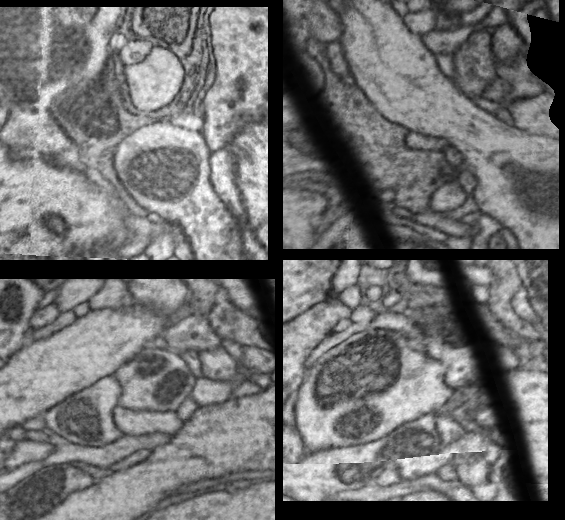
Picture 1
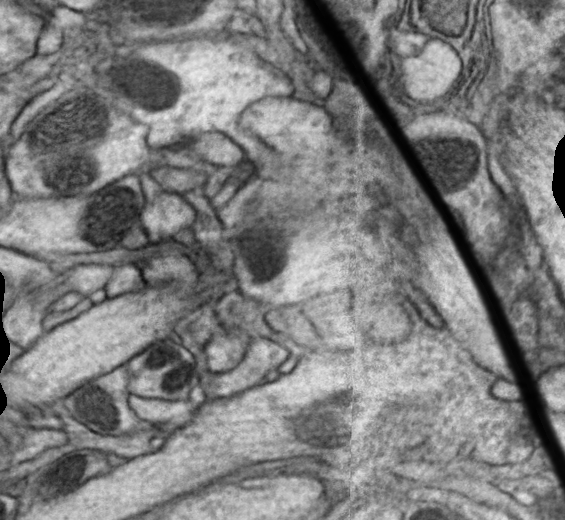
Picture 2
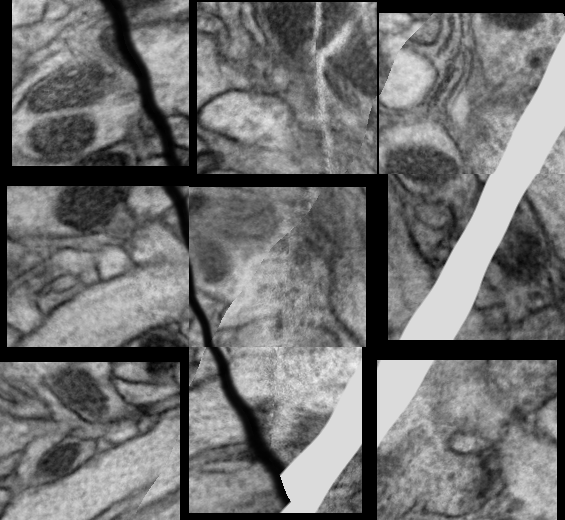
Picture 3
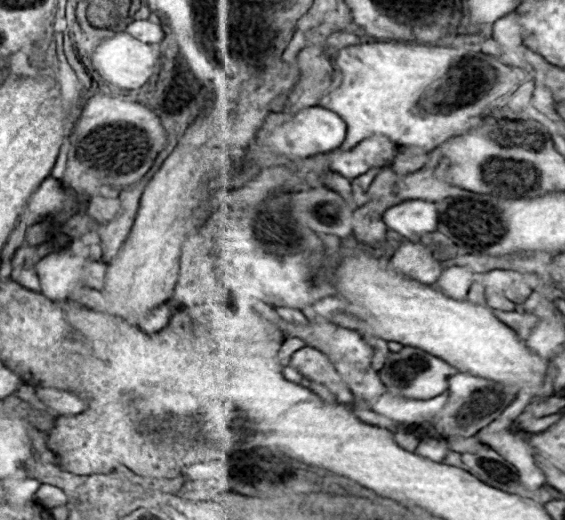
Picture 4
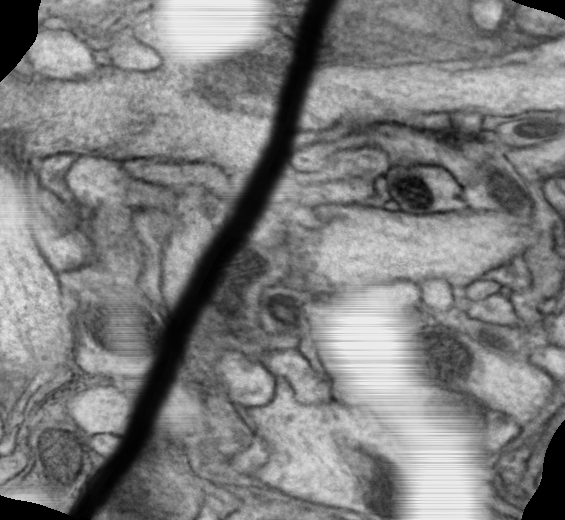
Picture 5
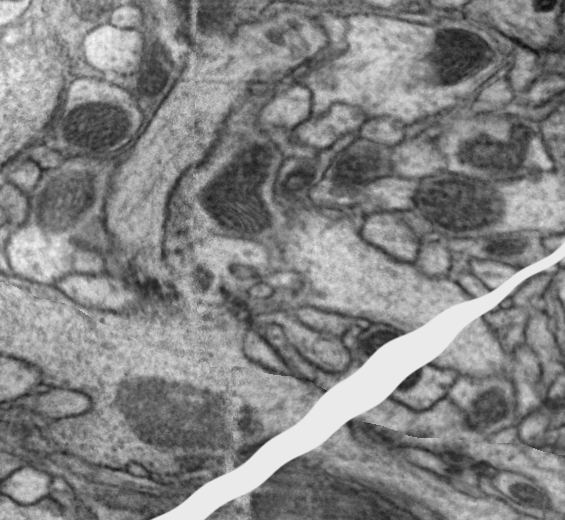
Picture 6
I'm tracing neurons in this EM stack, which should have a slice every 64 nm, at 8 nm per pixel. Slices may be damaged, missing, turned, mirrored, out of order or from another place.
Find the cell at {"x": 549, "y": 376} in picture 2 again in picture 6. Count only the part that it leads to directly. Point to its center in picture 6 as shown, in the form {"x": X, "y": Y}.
{"x": 1, "y": 380}

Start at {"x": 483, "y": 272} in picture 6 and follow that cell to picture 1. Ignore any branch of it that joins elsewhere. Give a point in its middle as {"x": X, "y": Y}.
{"x": 77, "y": 290}

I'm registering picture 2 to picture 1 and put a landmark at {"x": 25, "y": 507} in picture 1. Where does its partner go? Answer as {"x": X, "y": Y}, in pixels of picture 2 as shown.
{"x": 46, "y": 494}

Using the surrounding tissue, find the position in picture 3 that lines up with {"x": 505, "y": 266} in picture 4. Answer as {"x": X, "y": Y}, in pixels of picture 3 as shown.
{"x": 56, "y": 244}

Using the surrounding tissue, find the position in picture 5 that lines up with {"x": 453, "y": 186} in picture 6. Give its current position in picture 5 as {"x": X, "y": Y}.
{"x": 431, "y": 375}

